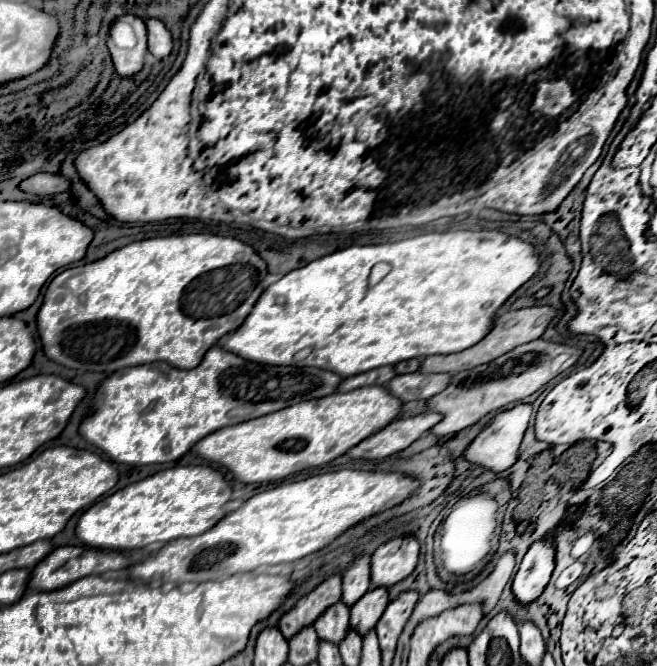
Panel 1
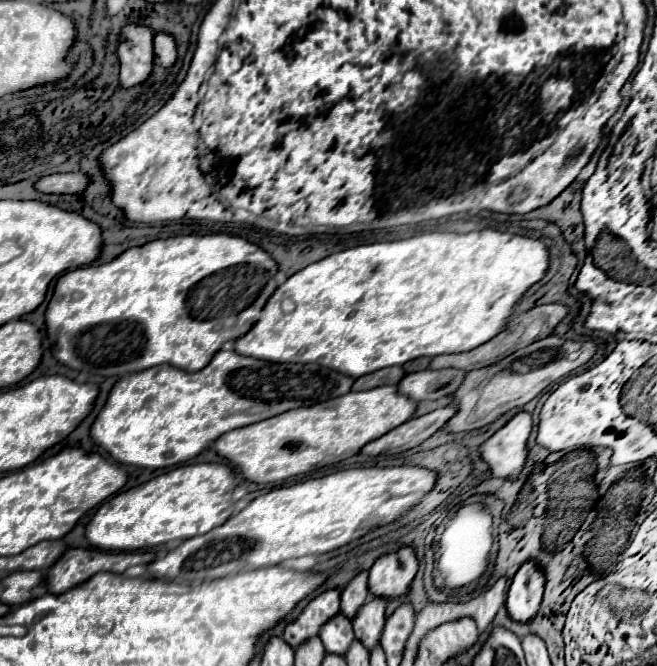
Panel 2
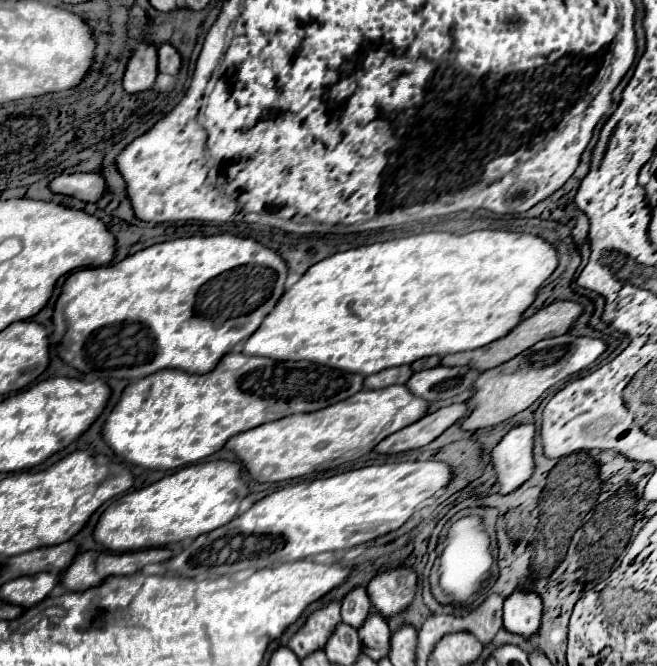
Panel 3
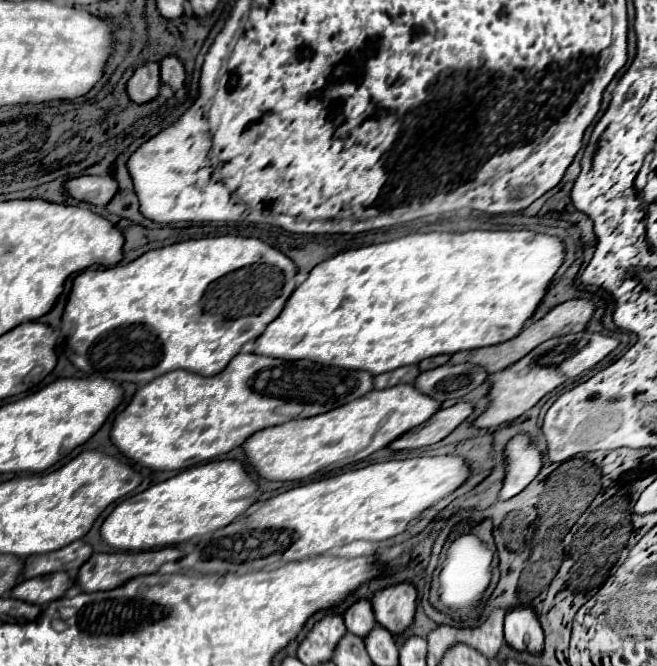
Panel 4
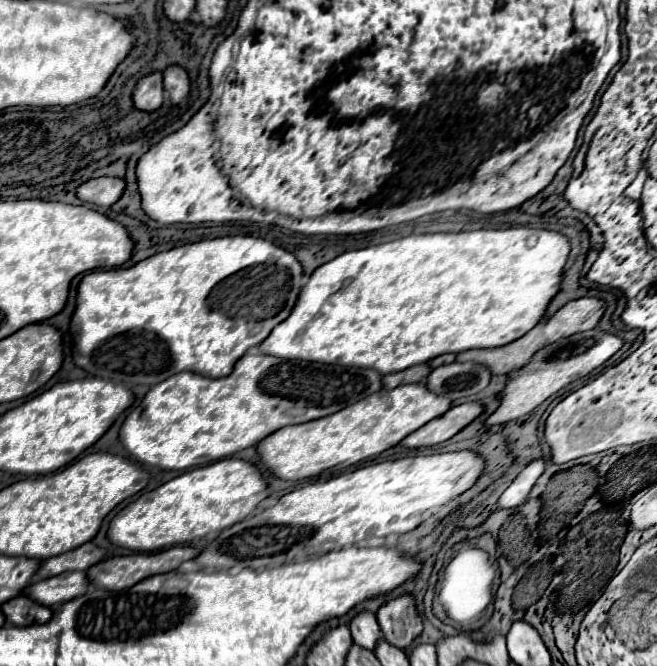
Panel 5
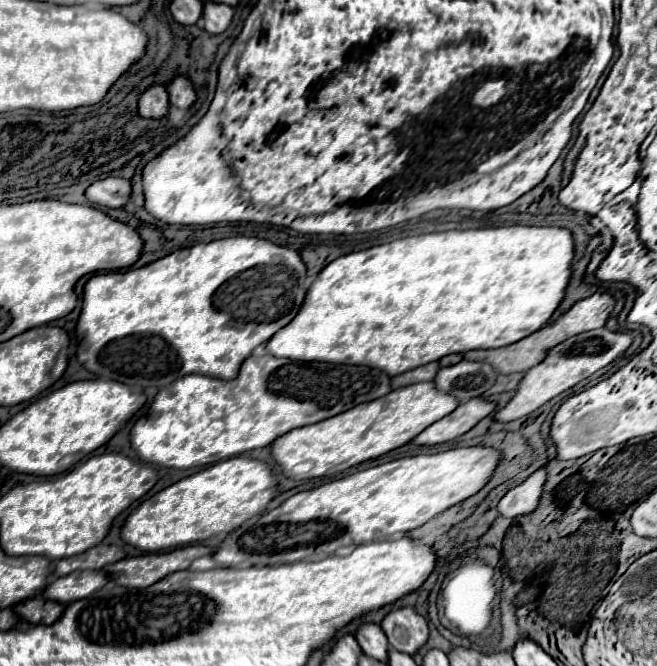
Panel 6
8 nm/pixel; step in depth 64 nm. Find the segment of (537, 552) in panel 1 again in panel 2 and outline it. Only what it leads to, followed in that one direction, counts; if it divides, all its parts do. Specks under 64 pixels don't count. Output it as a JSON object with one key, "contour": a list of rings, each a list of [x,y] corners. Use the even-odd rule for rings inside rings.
{"contour":[[[528,558],[520,566],[510,584],[506,598],[508,614],[520,622],[530,620],[540,606],[544,584],[546,584],[546,572],[542,564],[536,558]]]}

